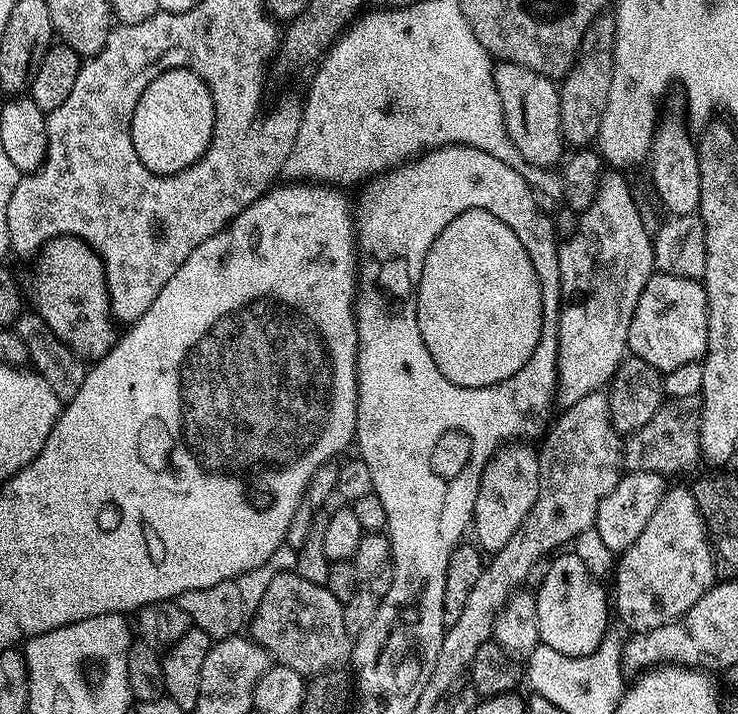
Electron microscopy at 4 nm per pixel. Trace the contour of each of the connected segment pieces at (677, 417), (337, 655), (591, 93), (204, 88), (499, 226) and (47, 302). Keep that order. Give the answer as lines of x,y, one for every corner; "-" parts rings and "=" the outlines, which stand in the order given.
700,397
665,399
660,408
638,430
623,437
625,473
654,472
659,476
671,478
679,472
688,472
697,463
701,463
700,454
=
293,570
283,572
266,586
266,594
262,594
262,602
251,613
250,628
252,624
251,639
255,640
258,646
267,650
273,661
290,670
294,670
299,676
311,678
319,676
321,672
331,672
349,663
354,637
346,630
346,622
342,619
344,605
330,594
325,585
314,585
=
601,14
590,22
582,34
580,52
572,63
572,69
563,77
560,90
560,125
564,135
564,143
569,149
587,149
595,141
598,130
602,126
602,116
606,114
606,102
610,98
610,82
614,79
614,34
616,33
616,18
612,14
=
188,68
159,75
143,91
131,118
131,141
139,160
152,173
172,175
204,155
213,136
216,107
208,84
=
468,210
446,226
427,251
416,293
423,344
442,376
463,388
498,385
529,361
541,337
542,296
537,271
514,230
486,210
=
59,236
44,245
36,262
31,307
77,356
88,362
101,360
116,345
118,331
99,254
76,236

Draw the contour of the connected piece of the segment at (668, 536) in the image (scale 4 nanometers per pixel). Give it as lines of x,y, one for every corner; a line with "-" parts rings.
669,487
665,491
646,530
638,534
638,542
619,553
615,576
614,612
632,632
654,630
678,620
717,583
716,558
691,490

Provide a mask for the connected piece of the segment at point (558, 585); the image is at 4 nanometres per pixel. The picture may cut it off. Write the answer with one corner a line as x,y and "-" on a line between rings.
553,562
546,580
542,582
540,588
535,589
536,609
538,610
538,634
540,643
550,646
550,650
558,650
558,654
567,656
585,656
598,648
609,635
608,612
610,616
610,596
604,593
604,588
597,577
586,570
586,566
579,563
559,564

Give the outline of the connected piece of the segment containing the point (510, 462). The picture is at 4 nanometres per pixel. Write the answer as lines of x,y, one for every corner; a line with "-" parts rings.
509,442
497,450
484,467
478,498
472,511
471,531
476,531
475,543
485,553
495,554
514,538
514,530
522,526
526,514
534,506
540,489
540,458
535,447
524,442

